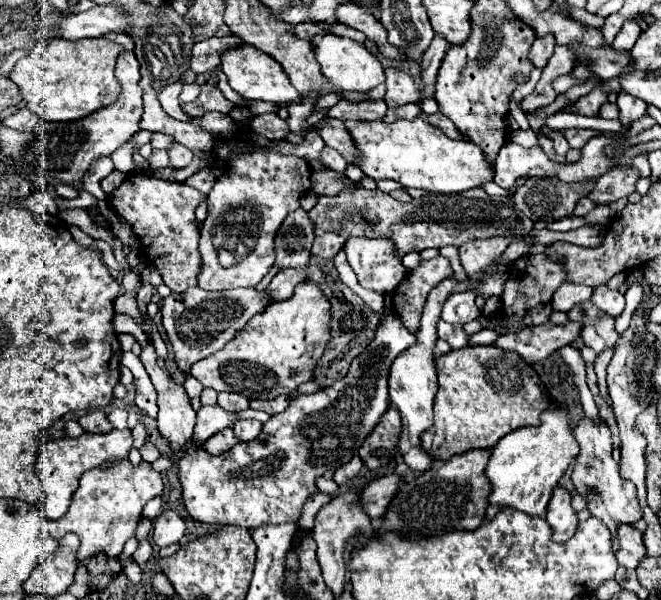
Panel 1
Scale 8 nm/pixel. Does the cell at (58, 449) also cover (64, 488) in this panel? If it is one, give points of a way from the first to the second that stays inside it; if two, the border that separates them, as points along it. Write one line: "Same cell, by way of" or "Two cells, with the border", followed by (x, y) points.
Same cell, by way of (65, 469)

